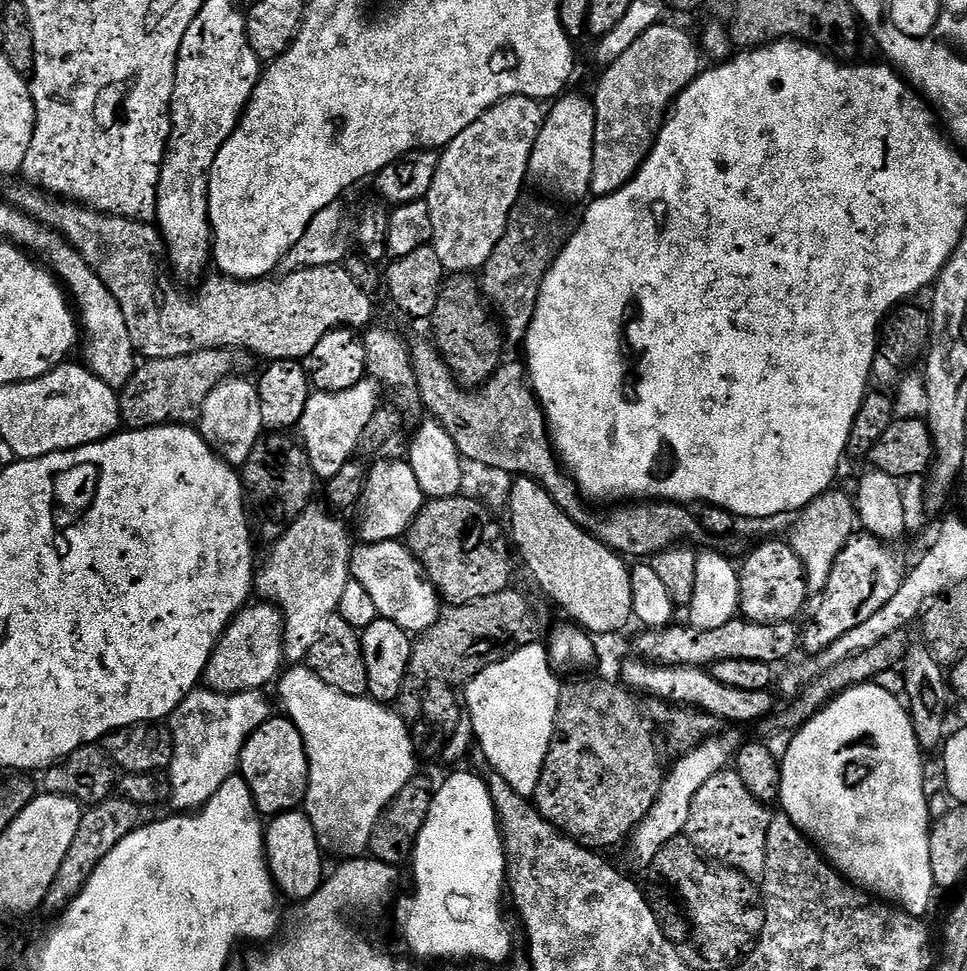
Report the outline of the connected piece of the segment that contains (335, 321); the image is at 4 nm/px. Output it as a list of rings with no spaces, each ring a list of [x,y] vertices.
[[[27,182],[12,184],[8,188],[7,203],[13,204],[19,212],[32,216],[40,224],[45,224],[59,236],[70,242],[78,254],[98,274],[98,278],[114,294],[114,302],[126,318],[126,330],[130,330],[130,342],[144,360],[178,358],[194,354],[207,348],[231,348],[245,350],[255,357],[265,356],[265,361],[298,360],[303,362],[310,350],[318,346],[320,339],[334,328],[363,330],[373,323],[373,299],[364,289],[350,278],[350,274],[339,263],[298,269],[288,275],[258,280],[236,280],[223,274],[209,275],[196,296],[180,292],[177,281],[170,275],[166,263],[164,237],[155,223],[146,220],[131,220],[125,216],[110,216],[97,208],[81,206],[75,200],[53,196],[39,186]]]

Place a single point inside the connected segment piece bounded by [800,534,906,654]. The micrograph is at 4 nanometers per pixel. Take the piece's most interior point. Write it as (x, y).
(866, 574)

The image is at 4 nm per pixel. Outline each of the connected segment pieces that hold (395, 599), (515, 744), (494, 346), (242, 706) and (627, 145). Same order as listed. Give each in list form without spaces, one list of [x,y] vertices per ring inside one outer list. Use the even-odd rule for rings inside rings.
[[[387,540],[377,544],[361,543],[353,547],[350,576],[369,592],[377,617],[394,622],[403,632],[422,633],[440,617],[442,601],[436,587],[426,579],[423,568],[400,540]]]
[[[537,642],[477,672],[462,692],[467,719],[472,719],[472,732],[480,743],[478,751],[488,759],[489,769],[502,774],[511,788],[529,798],[536,795],[540,771],[556,735],[562,684],[555,675],[547,647]]]
[[[452,274],[445,279],[438,294],[438,302],[430,317],[431,324],[433,336],[431,339],[434,341],[434,347],[452,371],[457,384],[461,386],[482,385],[500,367],[502,332],[497,321],[490,315],[489,305],[477,281],[471,275]],[[488,312],[490,317],[488,317]]]
[[[207,686],[197,687],[188,693],[188,697],[172,711],[166,727],[172,734],[172,760],[168,763],[166,775],[168,775],[168,788],[166,784],[166,796],[172,803],[171,811],[176,814],[191,814],[203,808],[214,794],[222,786],[222,782],[231,776],[237,775],[240,766],[240,754],[244,744],[266,722],[274,712],[268,705],[263,691],[255,692],[213,692]]]
[[[661,22],[643,32],[626,54],[601,71],[604,73],[594,95],[596,133],[588,182],[593,197],[609,196],[635,176],[676,97],[701,71],[700,56],[697,41],[695,44],[682,29]]]

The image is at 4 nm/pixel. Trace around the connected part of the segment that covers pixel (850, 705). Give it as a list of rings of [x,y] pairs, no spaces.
[[[875,682],[854,685],[852,688],[845,689],[845,691],[841,692],[839,696],[836,696],[829,701],[824,708],[821,708],[820,711],[816,713],[812,720],[806,721],[806,723],[802,725],[800,729],[796,730],[791,739],[789,749],[784,752],[782,759],[779,761],[780,792],[778,804],[780,804],[779,807],[782,809],[782,811],[784,811],[784,813],[786,813],[786,815],[792,819],[796,829],[799,830],[799,832],[804,833],[804,835],[812,841],[813,845],[821,846],[820,844],[824,844],[824,848],[822,847],[822,855],[824,859],[827,860],[828,863],[831,864],[832,867],[835,868],[845,880],[848,880],[851,884],[856,885],[857,888],[864,889],[865,892],[871,894],[873,897],[879,898],[881,901],[891,902],[893,905],[895,905],[895,907],[901,908],[903,912],[908,912],[910,915],[917,918],[927,917],[926,914],[928,912],[928,907],[930,907],[932,904],[932,892],[934,893],[934,889],[936,888],[936,883],[934,882],[932,871],[930,870],[930,838],[928,837],[930,831],[930,817],[928,814],[929,793],[927,791],[924,792],[924,760],[922,757],[920,757],[920,755],[922,755],[922,749],[920,747],[920,743],[918,742],[918,738],[916,737],[914,726],[912,725],[912,717],[909,709],[902,703],[901,697],[890,694],[886,690],[882,690],[882,686]]]

